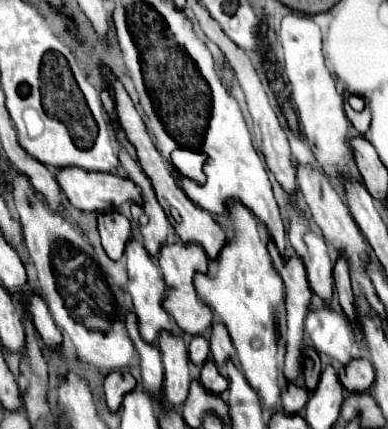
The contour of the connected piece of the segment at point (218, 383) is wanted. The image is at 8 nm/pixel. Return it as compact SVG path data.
M206 360L202 366L202 374L200 374L200 382L202 386L206 386L206 390L222 394L228 388L228 380L220 374L218 366L214 364L214 360Z

